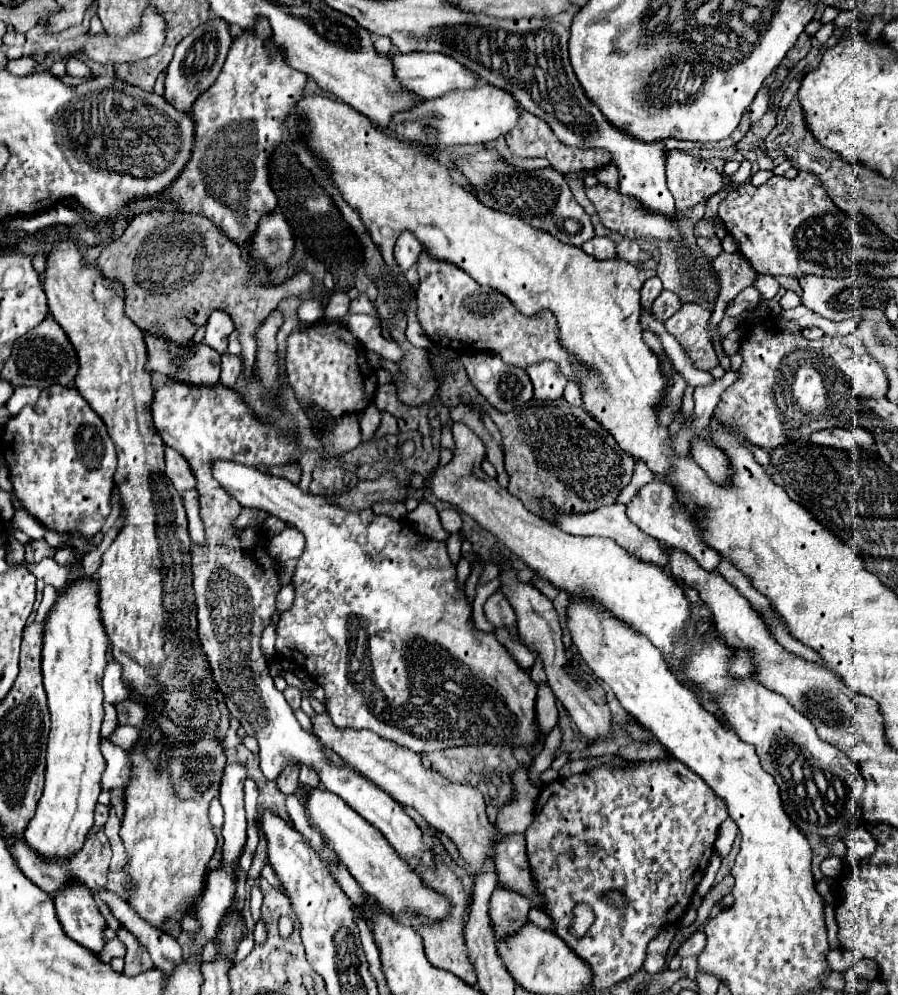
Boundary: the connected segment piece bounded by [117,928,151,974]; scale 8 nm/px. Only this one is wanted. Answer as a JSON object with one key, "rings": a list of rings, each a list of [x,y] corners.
{"rings":[[[119,928],[117,936],[127,946],[125,954],[125,974],[141,974],[145,970],[151,970],[151,956],[147,954],[147,948],[137,942],[137,938],[127,932],[125,928]]]}

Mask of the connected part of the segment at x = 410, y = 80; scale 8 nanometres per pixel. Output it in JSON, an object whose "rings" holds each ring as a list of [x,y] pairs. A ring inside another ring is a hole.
{"rings":[[[395,52],[393,54],[393,72],[395,72],[395,78],[401,82],[403,90],[407,90],[409,94],[417,98],[435,98],[451,90],[473,88],[479,82],[475,72],[455,62],[455,58],[447,54],[439,54],[439,52],[407,52],[407,54]]]}

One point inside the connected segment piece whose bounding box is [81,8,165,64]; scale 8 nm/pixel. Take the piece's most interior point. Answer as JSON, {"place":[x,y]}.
{"place":[148,40]}

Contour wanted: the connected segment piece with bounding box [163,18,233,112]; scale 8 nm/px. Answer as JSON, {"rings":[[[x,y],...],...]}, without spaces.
{"rings":[[[211,18],[209,22],[197,26],[189,36],[185,36],[179,42],[179,46],[175,50],[175,56],[167,68],[163,98],[171,106],[177,106],[177,110],[189,112],[193,108],[197,96],[203,94],[217,80],[217,76],[223,68],[223,62],[227,58],[231,42],[233,42],[233,38],[229,34],[229,24],[223,22],[221,18]]]}

